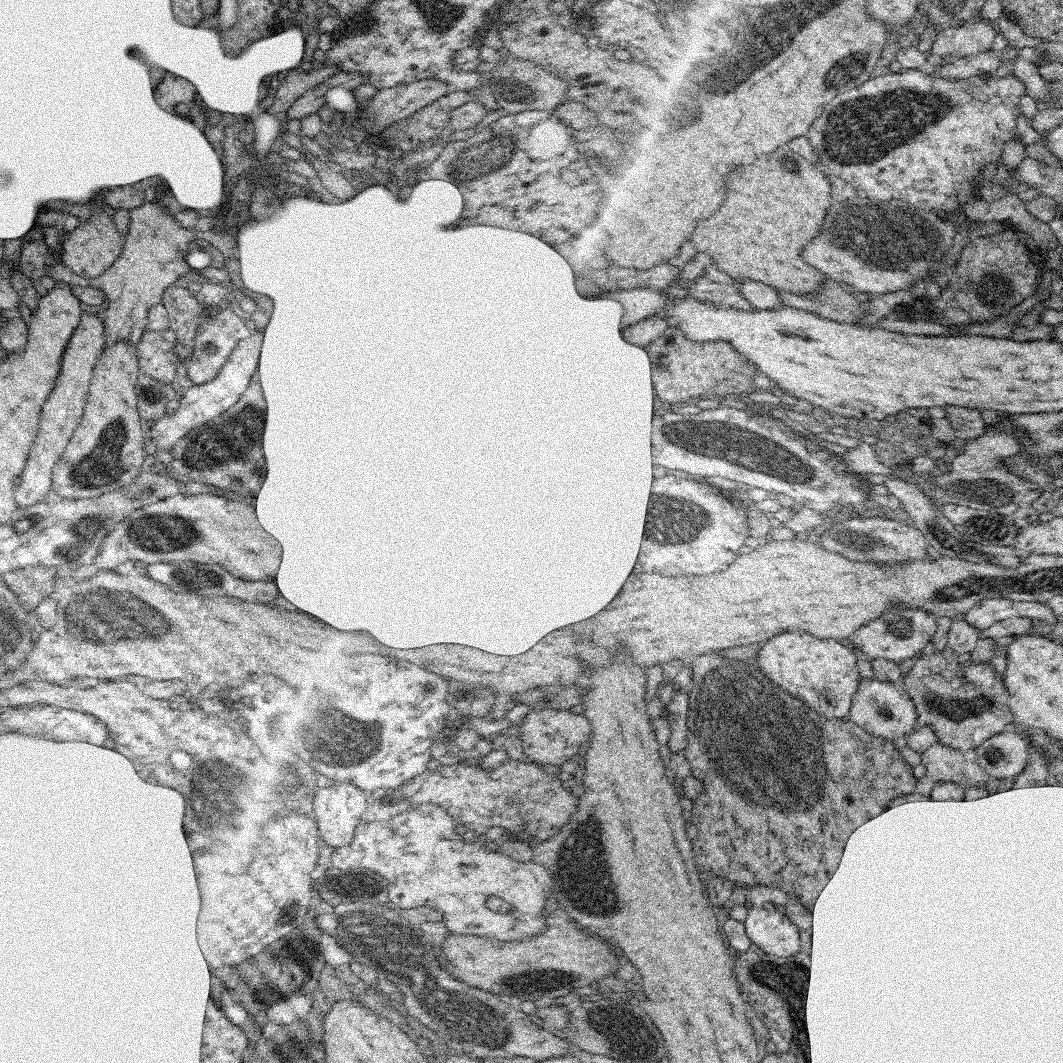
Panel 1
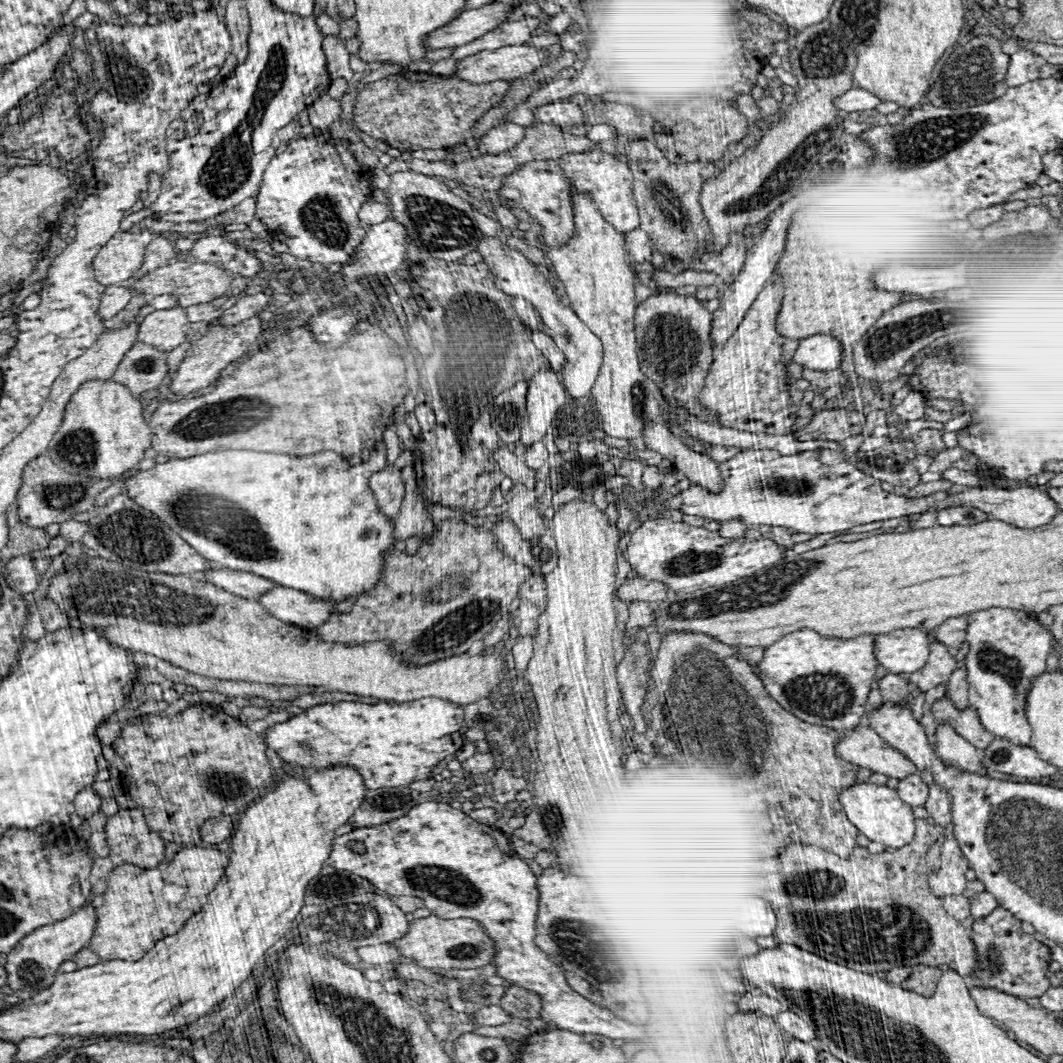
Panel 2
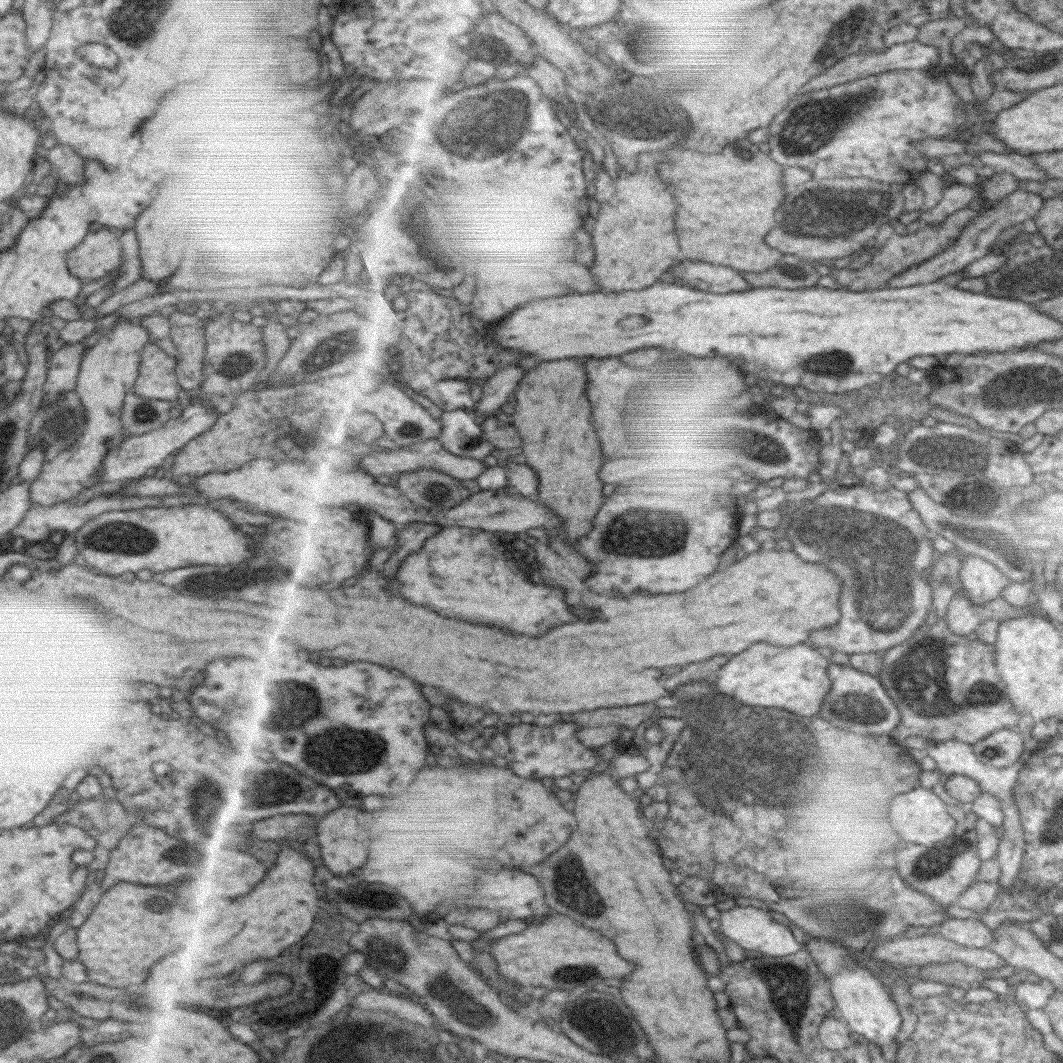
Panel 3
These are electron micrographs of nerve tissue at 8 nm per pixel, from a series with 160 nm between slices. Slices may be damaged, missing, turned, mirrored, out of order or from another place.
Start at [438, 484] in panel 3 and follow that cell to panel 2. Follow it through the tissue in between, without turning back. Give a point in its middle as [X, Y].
[480, 337]

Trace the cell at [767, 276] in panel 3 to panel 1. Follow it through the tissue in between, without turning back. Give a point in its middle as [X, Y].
[836, 303]

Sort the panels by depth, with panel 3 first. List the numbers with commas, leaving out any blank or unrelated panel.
3, 1, 2

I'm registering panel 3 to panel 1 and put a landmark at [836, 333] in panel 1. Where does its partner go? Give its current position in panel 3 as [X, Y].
[823, 305]

